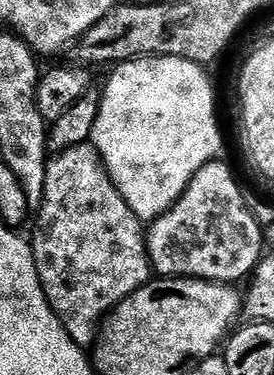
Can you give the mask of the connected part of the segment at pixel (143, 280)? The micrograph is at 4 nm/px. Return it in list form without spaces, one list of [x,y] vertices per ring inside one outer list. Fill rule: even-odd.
[[[91,143],[58,152],[52,158],[39,216],[41,230],[31,237],[31,244],[43,291],[53,314],[61,320],[73,342],[82,347],[92,346],[98,340],[103,322],[113,310],[150,284],[146,226],[137,218],[135,211],[127,207],[127,199],[119,195],[101,154]]]

